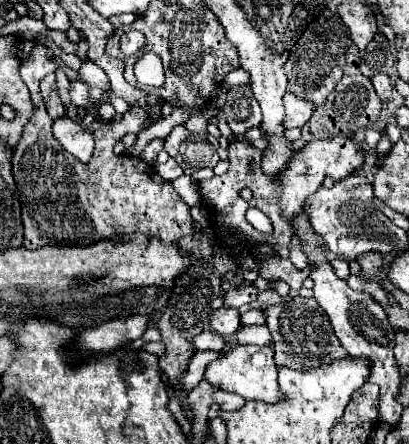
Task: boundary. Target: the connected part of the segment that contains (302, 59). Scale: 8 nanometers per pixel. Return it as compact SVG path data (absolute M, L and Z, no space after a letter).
M329 16L311 22L297 44L289 52L289 60L285 62L285 74L289 80L289 92L295 96L305 96L313 104L313 108L319 108L325 104L329 92L333 92L335 84L343 76L343 66L345 66L345 52L351 46L349 40L349 30L345 24L341 24L339 16Z

